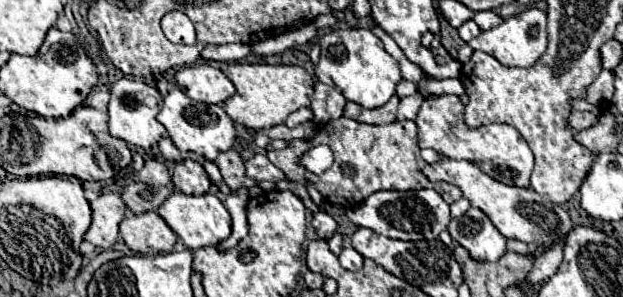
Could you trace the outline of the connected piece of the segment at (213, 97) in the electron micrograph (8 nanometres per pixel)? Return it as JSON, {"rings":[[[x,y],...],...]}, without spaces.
{"rings":[[[189,65],[175,73],[175,83],[183,89],[191,99],[201,103],[217,103],[221,105],[231,95],[235,95],[233,83],[221,73],[221,69],[213,65]]]}

